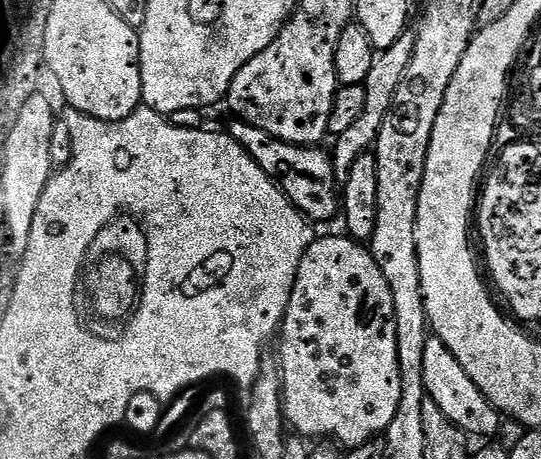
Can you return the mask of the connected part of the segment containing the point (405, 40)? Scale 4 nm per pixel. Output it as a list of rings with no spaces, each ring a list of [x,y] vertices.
[[[408,32],[393,44],[393,48],[382,51],[376,57],[373,68],[369,70],[369,76],[362,86],[365,87],[365,112],[361,112],[359,117],[346,132],[341,132],[335,139],[335,150],[333,149],[333,161],[336,175],[345,176],[349,168],[353,168],[355,161],[362,154],[368,153],[374,147],[377,136],[385,124],[385,116],[393,108],[393,100],[397,96],[397,90],[407,75],[409,64],[413,60],[413,48],[415,47],[415,35]]]

